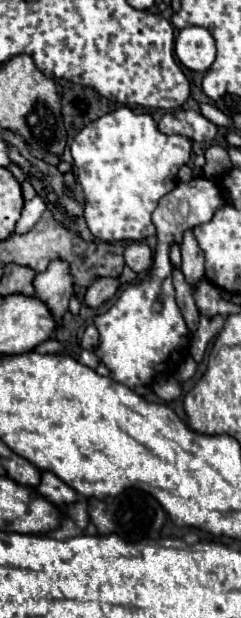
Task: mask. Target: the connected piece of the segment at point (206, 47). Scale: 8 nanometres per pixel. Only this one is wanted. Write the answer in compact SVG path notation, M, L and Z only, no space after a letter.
M188 26L178 32L174 52L186 68L194 72L206 72L216 60L216 42L208 30L200 26Z

